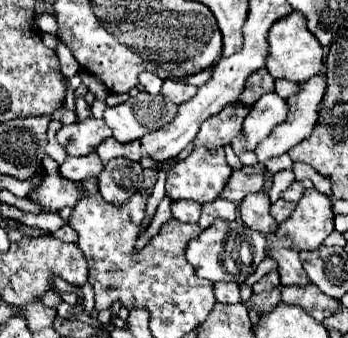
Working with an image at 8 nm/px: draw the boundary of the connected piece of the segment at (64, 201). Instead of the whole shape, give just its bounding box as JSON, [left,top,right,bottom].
[28,167,80,213]

